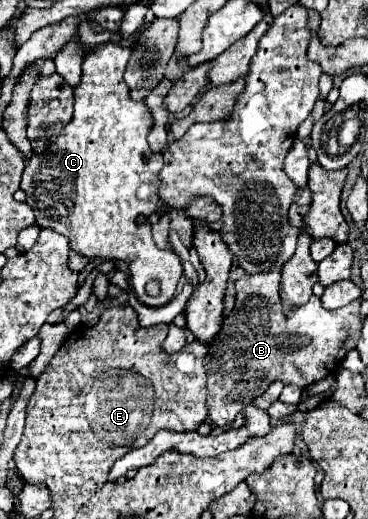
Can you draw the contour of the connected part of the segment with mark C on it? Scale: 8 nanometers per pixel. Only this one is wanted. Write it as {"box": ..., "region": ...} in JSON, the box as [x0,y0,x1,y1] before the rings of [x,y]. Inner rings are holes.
{"box":[21,43,183,307],"region":[[[105,43],[97,45],[83,61],[83,77],[79,87],[75,89],[75,113],[73,121],[65,125],[63,133],[47,147],[45,153],[33,155],[27,161],[23,171],[21,189],[25,191],[25,203],[35,211],[37,225],[41,229],[53,229],[63,233],[69,239],[69,245],[79,255],[93,259],[121,259],[129,265],[131,287],[141,303],[149,307],[167,305],[179,287],[179,279],[183,275],[181,259],[171,253],[163,251],[153,243],[151,237],[151,223],[149,215],[157,209],[157,185],[159,185],[159,171],[163,167],[163,155],[153,153],[147,143],[149,129],[153,125],[151,113],[145,101],[137,103],[129,95],[129,87],[123,81],[123,73],[129,61],[131,49]],[[149,281],[159,281],[161,291],[157,297],[147,295],[145,285]]]}

